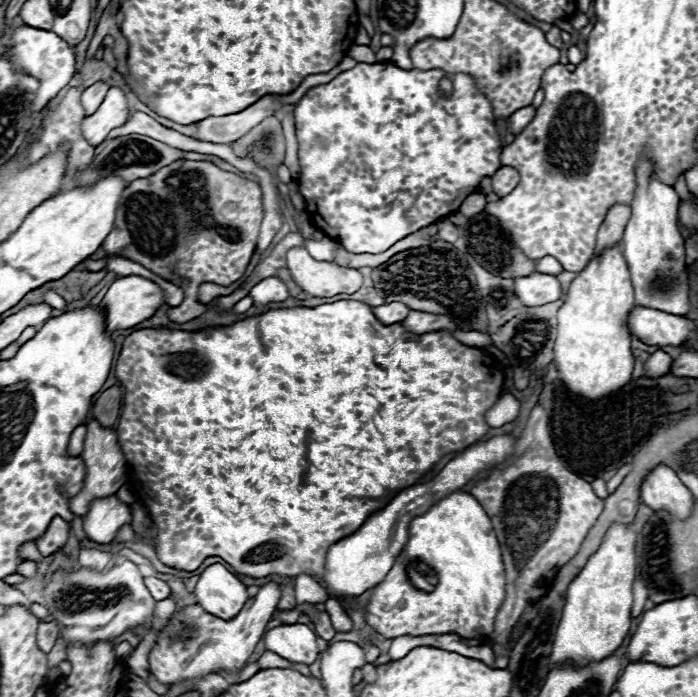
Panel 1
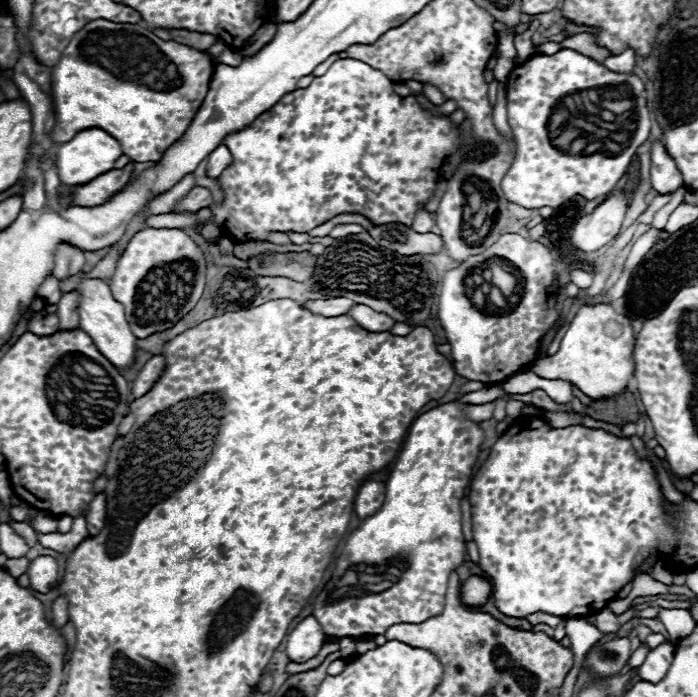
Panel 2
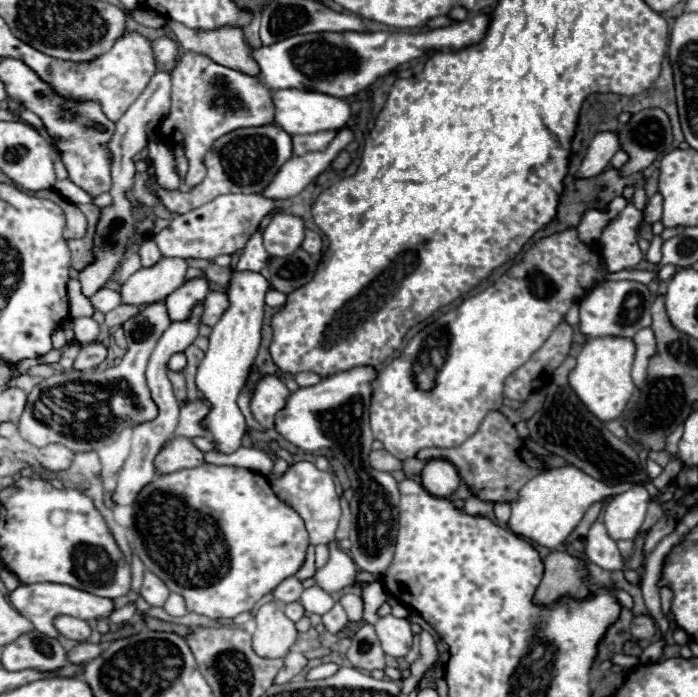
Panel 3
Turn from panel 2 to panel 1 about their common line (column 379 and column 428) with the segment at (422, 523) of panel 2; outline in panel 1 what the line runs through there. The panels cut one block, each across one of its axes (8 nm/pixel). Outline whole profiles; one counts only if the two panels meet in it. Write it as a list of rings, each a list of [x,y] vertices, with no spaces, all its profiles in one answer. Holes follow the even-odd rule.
[[[452,492],[450,496],[442,498],[438,504],[434,504],[426,514],[418,516],[412,520],[410,524],[410,538],[408,544],[404,546],[404,550],[400,552],[400,556],[396,558],[392,570],[388,572],[388,576],[376,586],[372,588],[372,596],[366,604],[366,612],[364,618],[366,622],[384,638],[398,638],[398,636],[426,636],[426,634],[458,634],[462,638],[468,640],[488,640],[488,636],[494,632],[494,620],[496,614],[502,606],[506,598],[506,574],[504,574],[504,564],[502,564],[502,554],[500,554],[500,544],[496,540],[496,534],[492,534],[492,522],[488,518],[488,514],[484,512],[484,508],[478,504],[478,500],[466,492]]]

